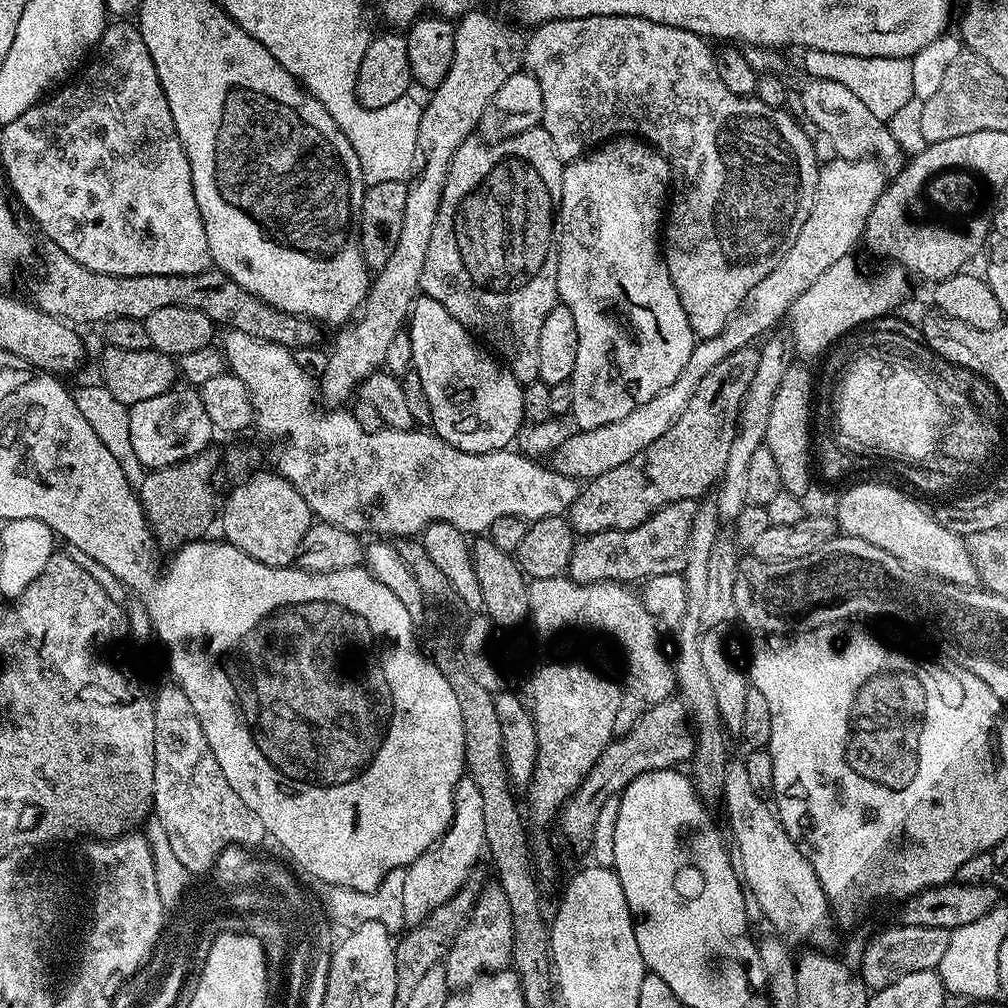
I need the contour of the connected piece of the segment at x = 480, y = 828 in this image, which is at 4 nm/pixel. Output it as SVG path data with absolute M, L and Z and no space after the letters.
M471 778L461 779L456 787L456 805L452 822L443 836L432 847L427 848L414 863L408 865L402 879L403 923L420 925L436 908L449 903L464 885L469 883L472 867L486 852L485 811L482 808L482 793Z

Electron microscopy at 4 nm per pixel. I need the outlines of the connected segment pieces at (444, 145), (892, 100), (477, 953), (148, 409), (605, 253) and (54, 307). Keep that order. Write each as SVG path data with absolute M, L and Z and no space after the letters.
M469 10L459 17L454 34L454 62L450 62L450 70L446 78L442 78L437 88L431 89L429 96L432 97L429 98L428 104L426 100L423 105L418 122L416 162L414 171L407 181L406 215L402 218L402 234L398 237L398 246L394 254L390 254L386 266L379 268L371 277L368 297L364 300L362 311L351 323L337 331L340 333L336 336L336 349L328 352L326 370L318 378L318 392L325 405L347 405L364 379L385 367L384 359L389 343L393 341L394 334L398 334L402 325L409 319L413 301L420 292L422 266L426 266L426 250L430 250L430 234L434 234L434 222L438 218L438 206L442 202L442 190L446 186L446 178L454 154L458 146L462 146L462 142L466 142L468 137L479 129L482 114L486 114L486 106L490 106L490 98L498 94L498 89L506 83L506 78L521 71L525 37L523 35L520 37L506 21L499 20L498 17L484 11Z
M805 51L804 68L809 77L832 79L846 86L858 98L870 102L875 118L888 122L903 105L915 97L911 59L899 56L891 60L881 56L847 56L829 52Z
M499 886L484 888L447 954L444 973L449 989L467 990L481 976L505 971L512 964L514 938L514 918L511 916L509 899Z
M173 390L166 394L158 394L158 398L146 398L146 402L138 402L129 407L131 445L138 462L143 464L145 469L165 468L171 464L177 464L194 454L198 454L203 448L207 448L213 443L214 429L200 401L199 391L188 391L192 392Z
M628 134L601 143L579 156L577 160L567 161L564 165L562 198L558 205L558 300L567 306L570 314L574 314L574 322L578 325L578 358L574 361L574 374L571 378L574 386L574 406L570 416L571 419L576 419L575 427L585 432L626 418L626 414L633 412L637 406L650 402L650 398L666 390L666 386L670 386L676 381L678 374L682 374L682 366L686 366L694 346L698 343L698 337L690 326L690 318L686 318L682 302L678 302L678 290L674 290L674 282L670 278L670 270L666 266L662 251L662 209L670 192L671 178L672 167L668 165L668 159L651 144Z
M48 242L45 245L44 273L37 278L36 285L32 288L31 303L46 314L73 325L99 325L114 318L143 321L154 310L162 310L162 306L186 306L190 310L202 310L202 314L212 319L213 325L228 323L235 331L250 334L255 340L281 344L289 350L310 348L321 343L322 328L317 321L291 316L289 312L262 302L254 294L242 290L238 282L231 280L222 271L209 270L193 276L98 274L74 262L74 258L70 258L70 254L63 252L56 244Z

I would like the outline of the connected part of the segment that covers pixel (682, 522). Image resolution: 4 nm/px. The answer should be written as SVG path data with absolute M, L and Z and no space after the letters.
M682 499L652 513L646 522L634 530L608 529L579 539L568 563L569 579L577 584L606 581L634 584L636 580L643 582L658 574L683 573L697 505L695 500Z

